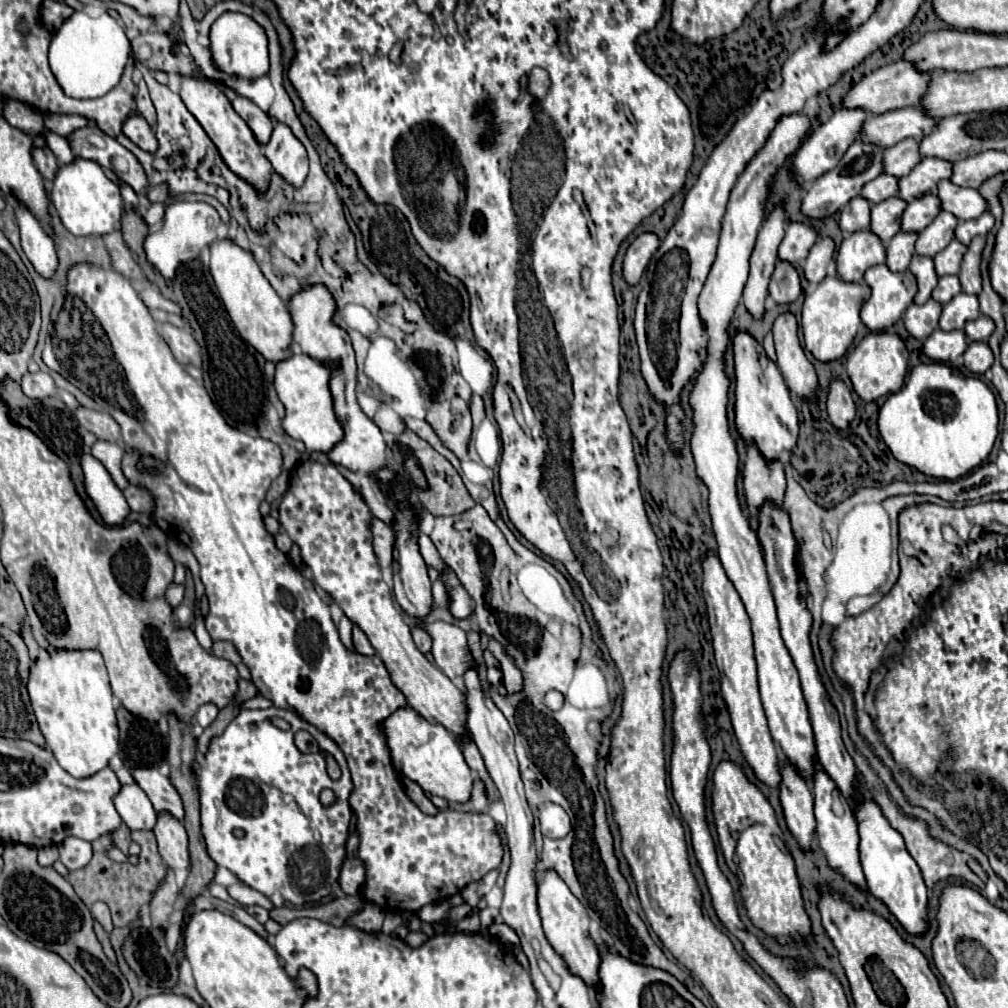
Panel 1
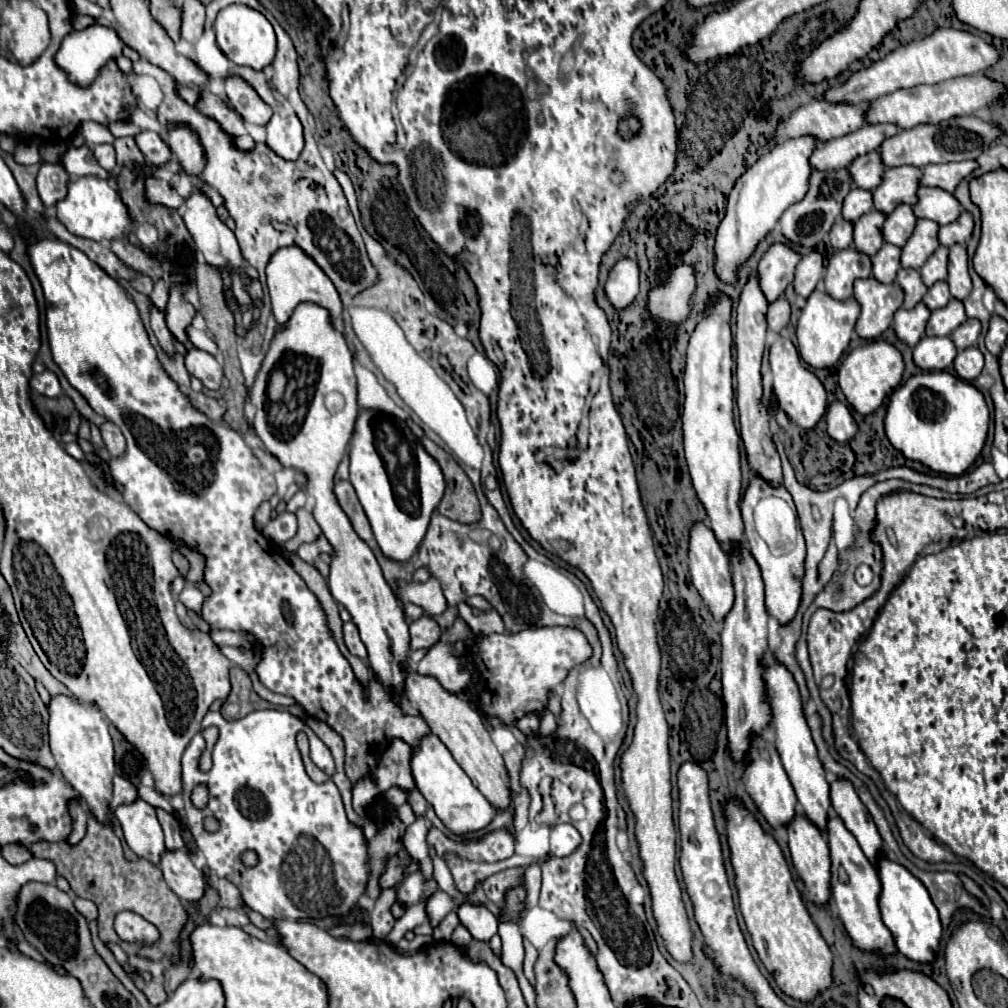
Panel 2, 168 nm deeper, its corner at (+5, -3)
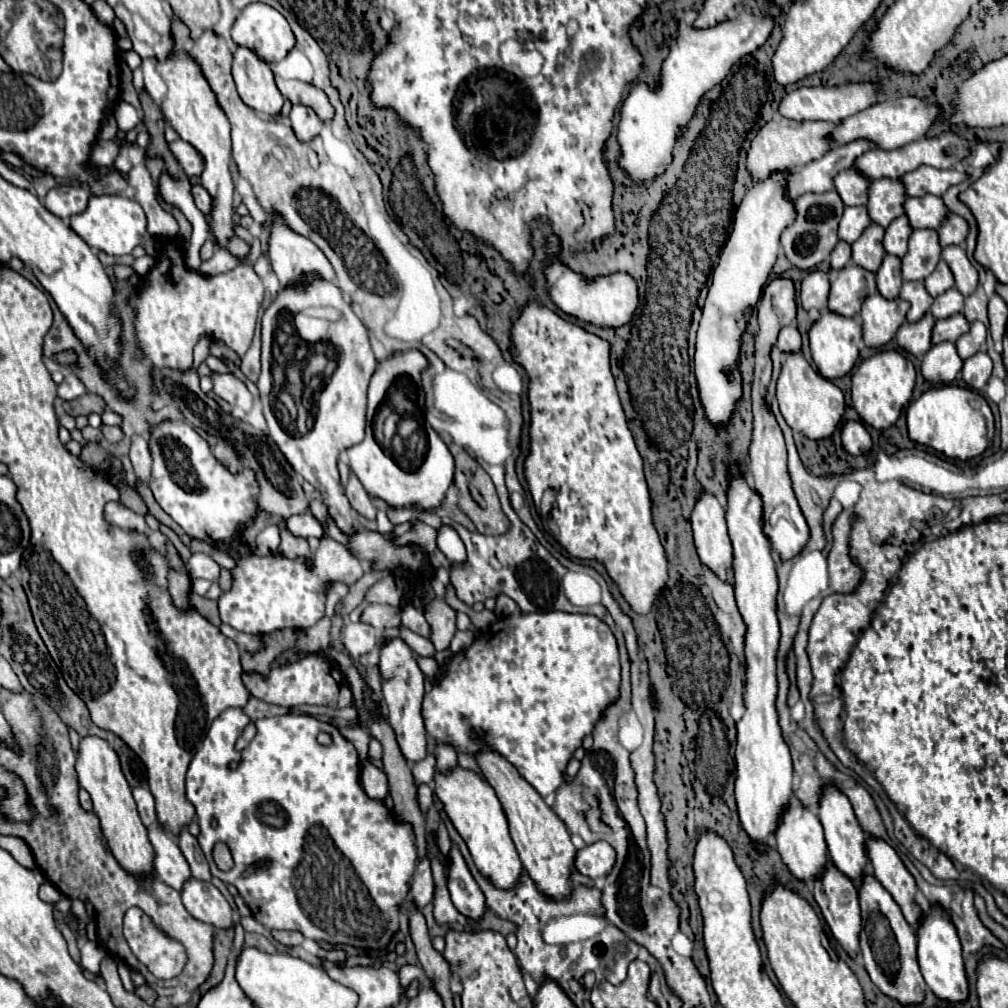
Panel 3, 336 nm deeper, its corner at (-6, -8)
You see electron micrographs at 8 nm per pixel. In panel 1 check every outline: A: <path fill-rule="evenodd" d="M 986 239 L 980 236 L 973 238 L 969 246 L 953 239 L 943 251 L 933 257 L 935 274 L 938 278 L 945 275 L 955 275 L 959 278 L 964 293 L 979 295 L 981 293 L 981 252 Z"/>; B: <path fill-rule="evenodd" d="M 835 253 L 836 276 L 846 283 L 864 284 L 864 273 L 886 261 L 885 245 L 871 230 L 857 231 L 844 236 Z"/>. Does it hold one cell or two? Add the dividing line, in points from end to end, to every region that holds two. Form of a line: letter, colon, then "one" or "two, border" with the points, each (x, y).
A: two, border (966, 246), (960, 261), (956, 275)
B: one

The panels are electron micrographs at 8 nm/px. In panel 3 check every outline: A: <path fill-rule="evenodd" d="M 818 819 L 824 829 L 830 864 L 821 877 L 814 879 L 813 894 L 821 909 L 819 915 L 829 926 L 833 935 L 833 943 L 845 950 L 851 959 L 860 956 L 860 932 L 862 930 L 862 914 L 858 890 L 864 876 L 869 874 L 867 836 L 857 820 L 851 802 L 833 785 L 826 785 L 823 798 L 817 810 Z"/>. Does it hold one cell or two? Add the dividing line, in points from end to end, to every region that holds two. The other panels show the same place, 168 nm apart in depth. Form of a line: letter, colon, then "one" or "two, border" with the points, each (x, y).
A: two, border (830, 864), (834, 864), (858, 889)

